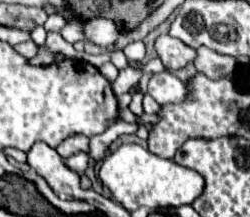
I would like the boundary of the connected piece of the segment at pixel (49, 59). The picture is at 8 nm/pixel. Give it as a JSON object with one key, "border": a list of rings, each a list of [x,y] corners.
{"border":[[[44,46],[39,48],[39,53],[33,59],[27,59],[27,63],[31,65],[51,64],[54,62],[55,54],[50,53]]]}

